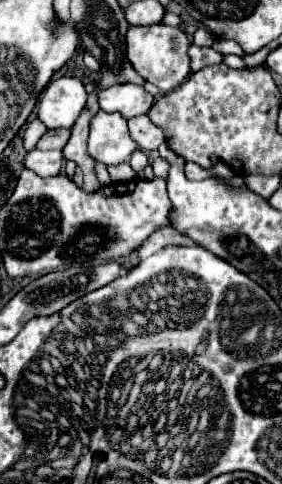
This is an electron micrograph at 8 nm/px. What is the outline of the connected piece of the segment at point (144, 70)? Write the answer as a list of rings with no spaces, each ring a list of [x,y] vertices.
[[[166,24],[154,26],[130,26],[126,34],[126,56],[132,68],[146,80],[158,86],[162,92],[170,92],[178,88],[190,76],[190,58],[188,58],[190,40],[180,28],[172,28]]]

